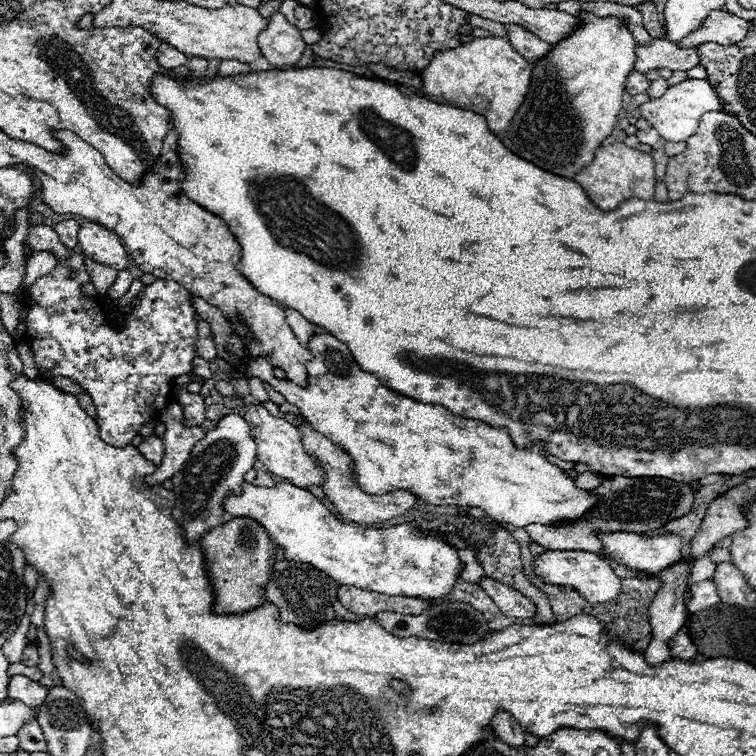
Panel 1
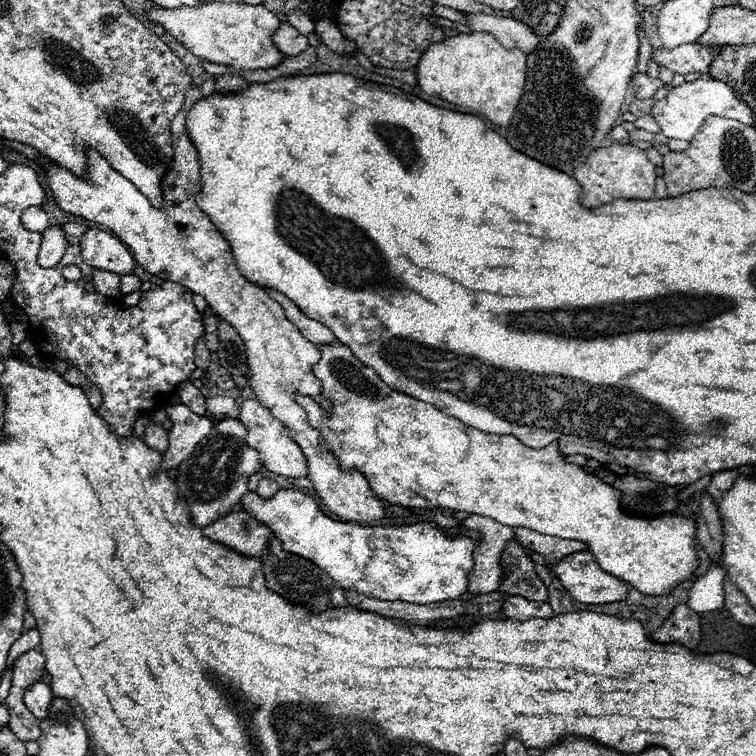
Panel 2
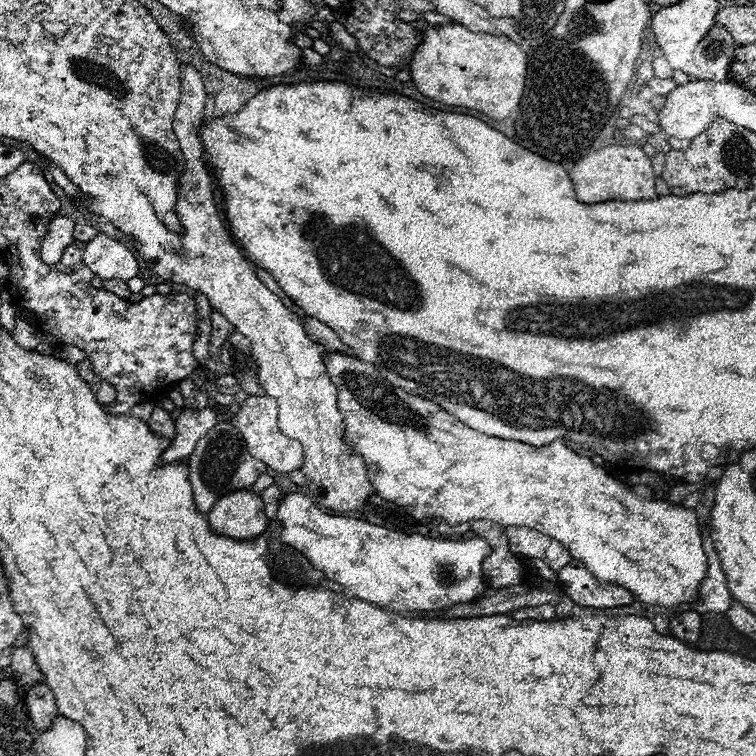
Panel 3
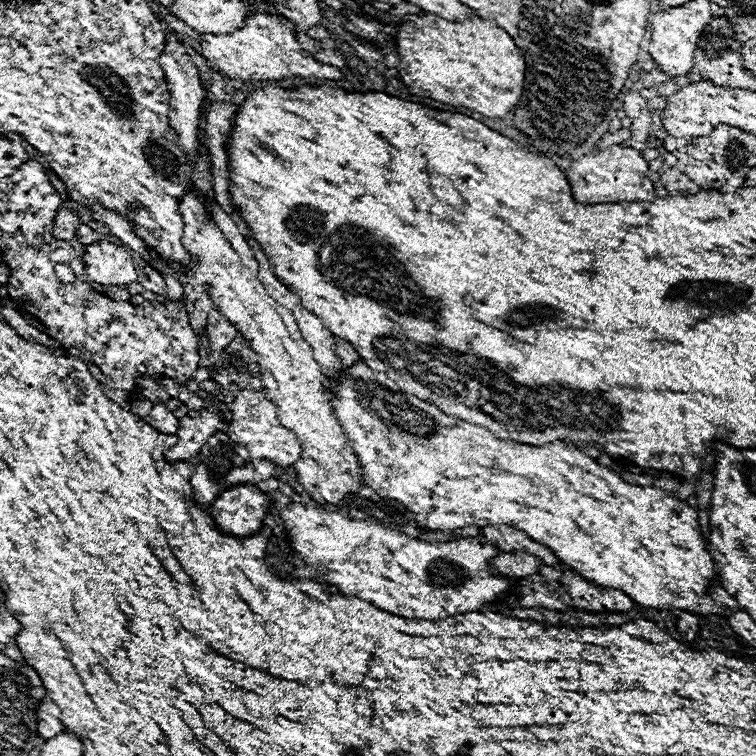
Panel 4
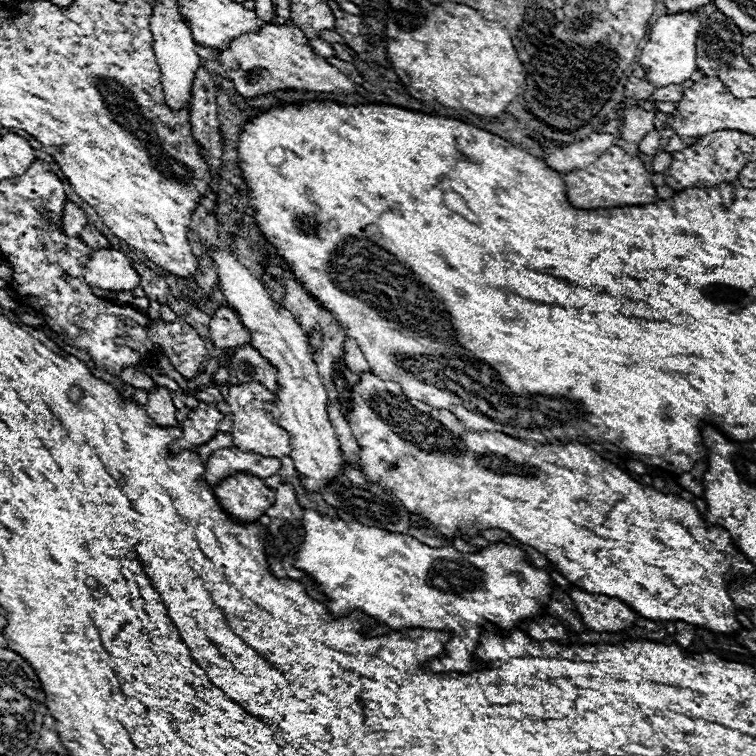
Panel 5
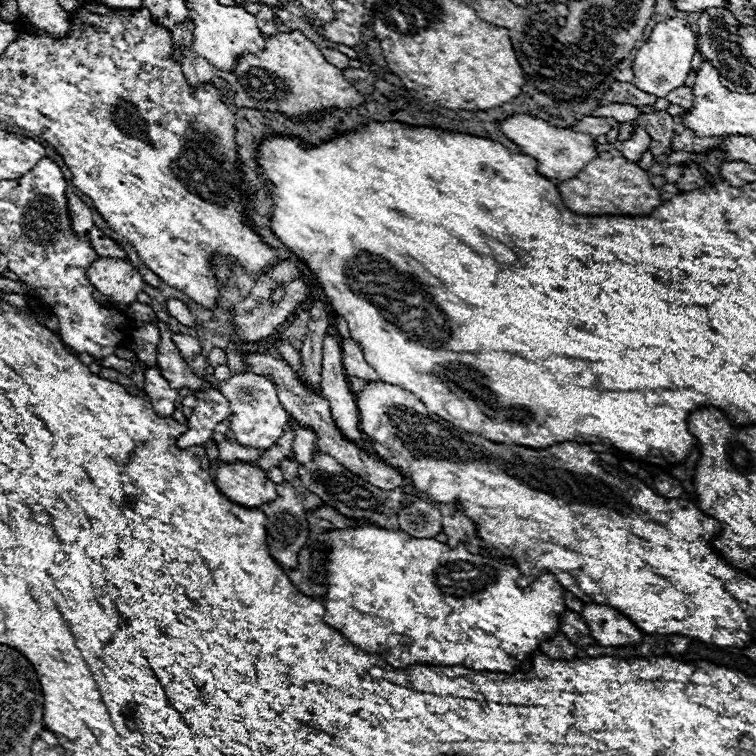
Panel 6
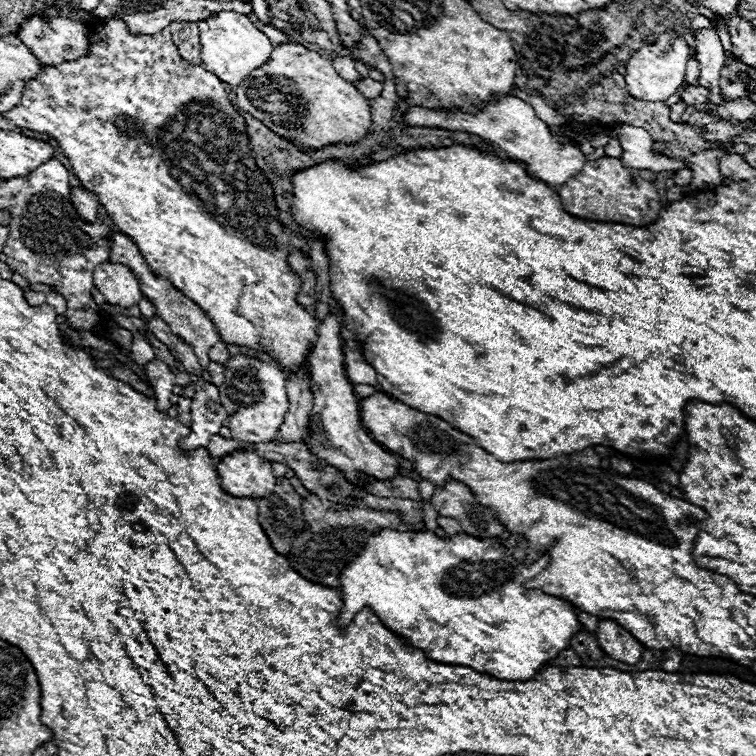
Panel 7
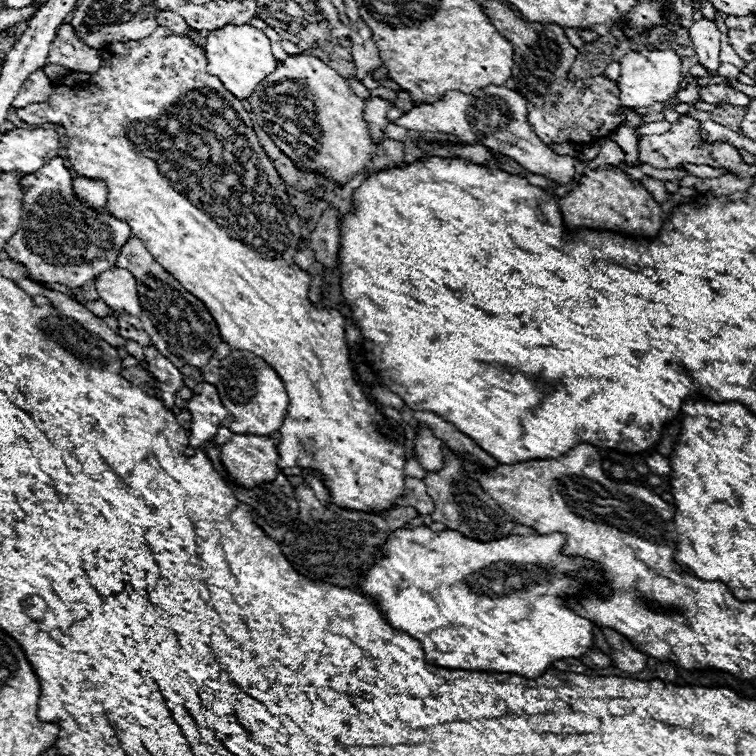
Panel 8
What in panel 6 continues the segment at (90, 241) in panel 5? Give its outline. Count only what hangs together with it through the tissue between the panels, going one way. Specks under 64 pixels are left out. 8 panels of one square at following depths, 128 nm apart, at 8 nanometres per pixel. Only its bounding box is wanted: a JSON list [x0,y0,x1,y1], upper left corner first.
[88,226,128,258]

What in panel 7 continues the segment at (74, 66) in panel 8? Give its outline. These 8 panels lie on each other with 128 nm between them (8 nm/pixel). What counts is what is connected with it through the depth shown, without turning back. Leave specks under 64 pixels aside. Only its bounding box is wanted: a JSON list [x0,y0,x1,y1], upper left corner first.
[18,14,90,66]

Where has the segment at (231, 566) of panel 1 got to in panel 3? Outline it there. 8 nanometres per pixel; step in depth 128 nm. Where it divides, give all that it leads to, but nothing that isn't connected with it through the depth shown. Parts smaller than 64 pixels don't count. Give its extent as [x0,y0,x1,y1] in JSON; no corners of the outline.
[206,490,266,540]

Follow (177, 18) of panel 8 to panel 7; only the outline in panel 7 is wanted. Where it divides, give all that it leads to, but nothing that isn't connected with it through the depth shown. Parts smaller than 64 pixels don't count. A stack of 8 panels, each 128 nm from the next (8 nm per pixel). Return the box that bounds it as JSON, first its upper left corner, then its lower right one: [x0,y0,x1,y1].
[168,22,202,64]

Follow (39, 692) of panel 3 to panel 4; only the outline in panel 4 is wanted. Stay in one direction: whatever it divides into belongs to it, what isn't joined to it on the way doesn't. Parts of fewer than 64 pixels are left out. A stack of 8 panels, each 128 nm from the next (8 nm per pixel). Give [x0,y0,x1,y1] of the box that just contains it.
[38,696,64,740]

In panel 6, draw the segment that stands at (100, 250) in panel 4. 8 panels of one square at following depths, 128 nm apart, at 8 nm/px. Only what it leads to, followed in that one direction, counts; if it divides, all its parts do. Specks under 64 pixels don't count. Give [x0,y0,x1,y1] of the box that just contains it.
[86,258,144,306]

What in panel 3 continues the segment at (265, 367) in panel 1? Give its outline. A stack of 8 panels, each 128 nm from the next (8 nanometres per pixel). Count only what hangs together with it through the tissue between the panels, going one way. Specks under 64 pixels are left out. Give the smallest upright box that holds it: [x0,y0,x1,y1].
[324,352,706,606]

